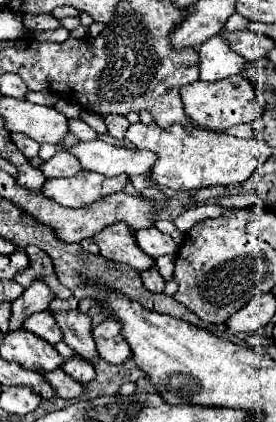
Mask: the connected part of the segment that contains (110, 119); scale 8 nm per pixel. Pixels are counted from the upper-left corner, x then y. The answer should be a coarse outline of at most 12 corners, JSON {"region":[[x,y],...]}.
{"region":[[123,115],[105,117],[107,133],[113,139],[124,139],[130,123]]}

